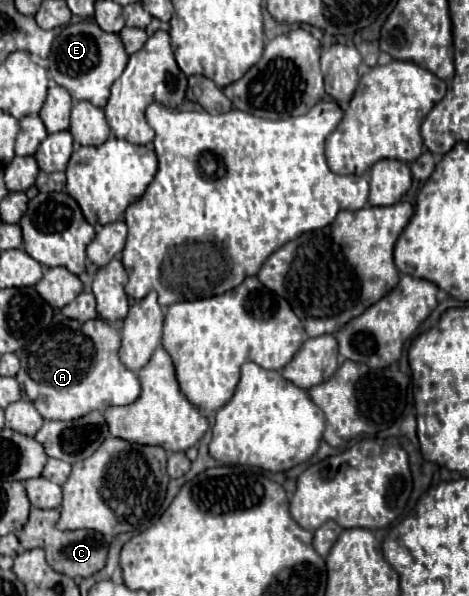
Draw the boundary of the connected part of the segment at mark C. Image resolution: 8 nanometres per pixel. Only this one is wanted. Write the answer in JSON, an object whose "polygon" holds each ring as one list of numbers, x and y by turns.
{"polygon":[[34,508,30,514,30,520,26,522,26,526,20,532,20,544,30,550,30,548,42,548,46,552,46,560,48,564,60,572,60,574,68,574,68,576,82,576,88,578,92,574,96,574,98,570,102,570,106,566,106,558,108,558,108,544,104,540,104,536,100,532,94,530,74,530,74,532,60,532,56,528,60,512,58,510,40,510]]}

